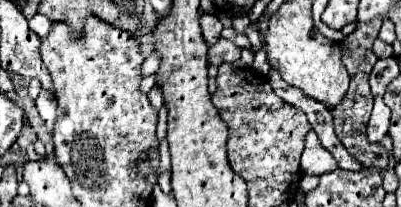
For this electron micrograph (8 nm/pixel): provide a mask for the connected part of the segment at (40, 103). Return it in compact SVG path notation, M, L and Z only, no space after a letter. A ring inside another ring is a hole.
M44 88L40 90L38 98L36 98L36 108L40 112L40 118L44 120L48 132L52 134L54 132L54 124L56 124L56 98L52 92L46 92Z

